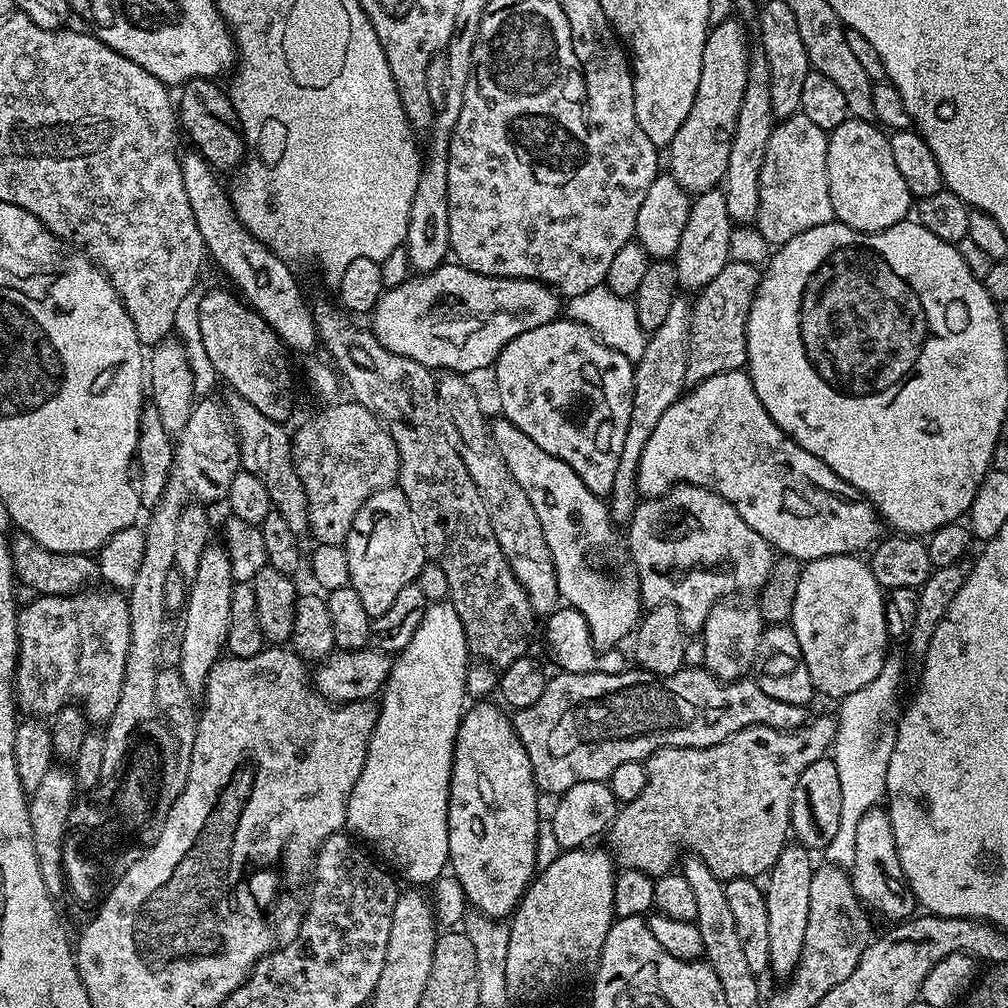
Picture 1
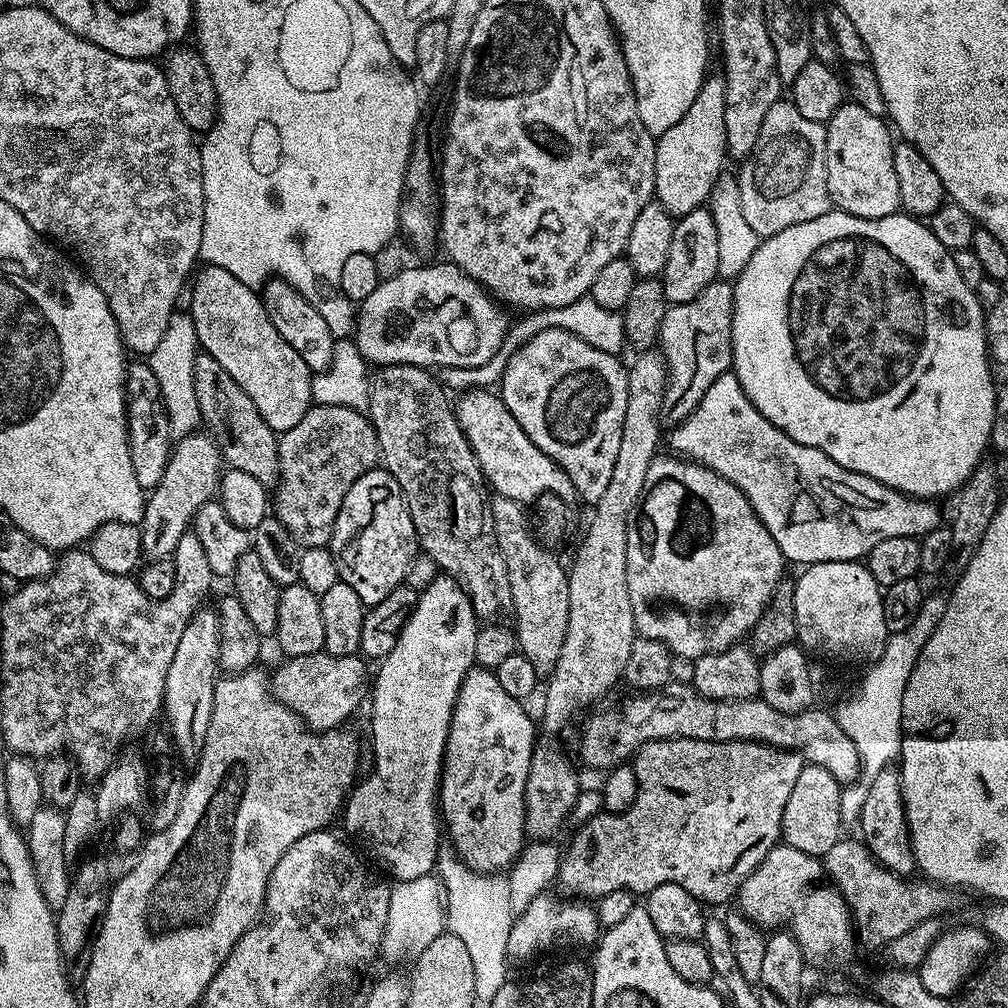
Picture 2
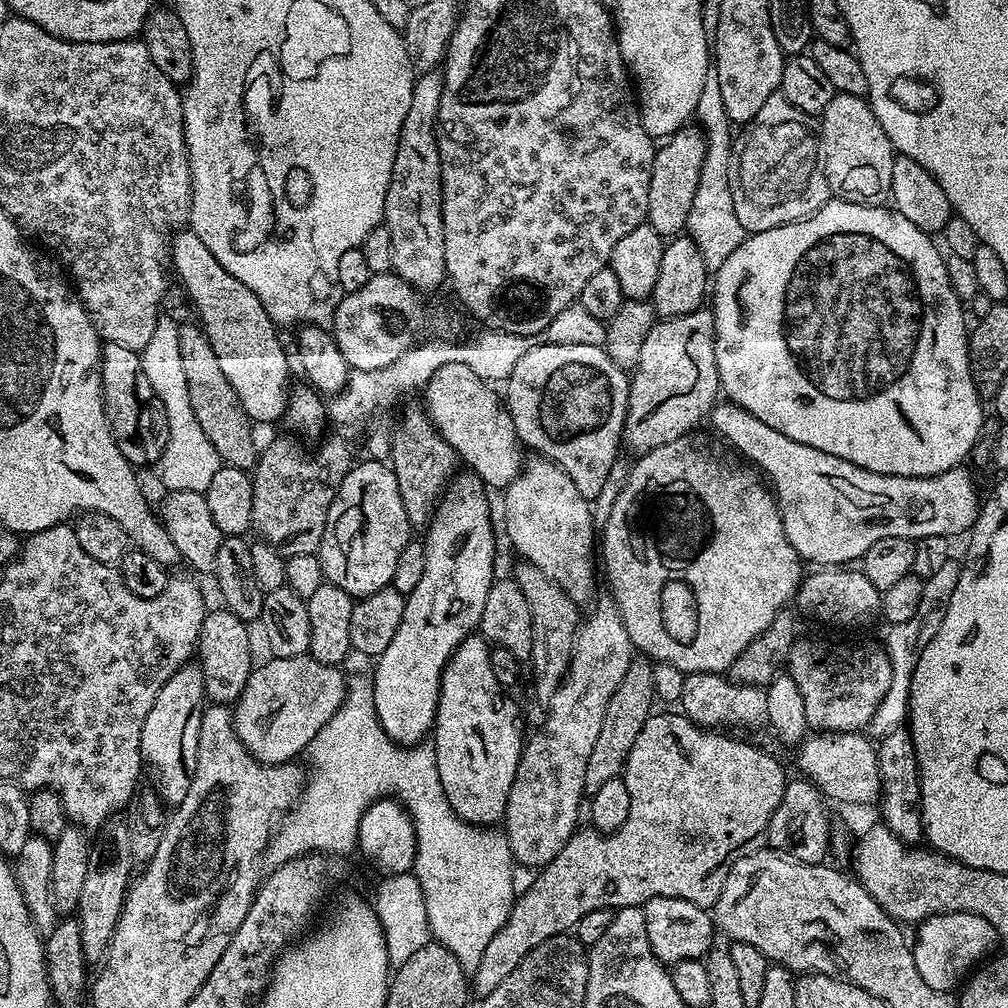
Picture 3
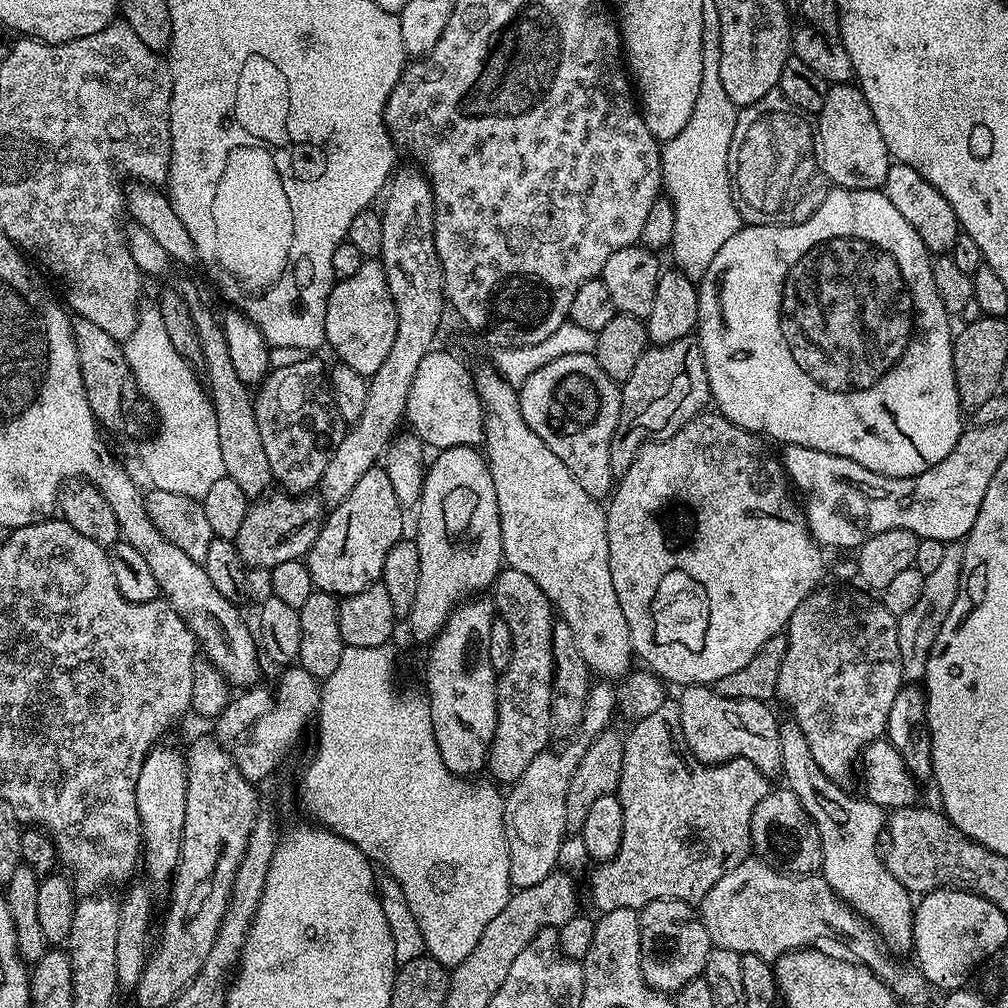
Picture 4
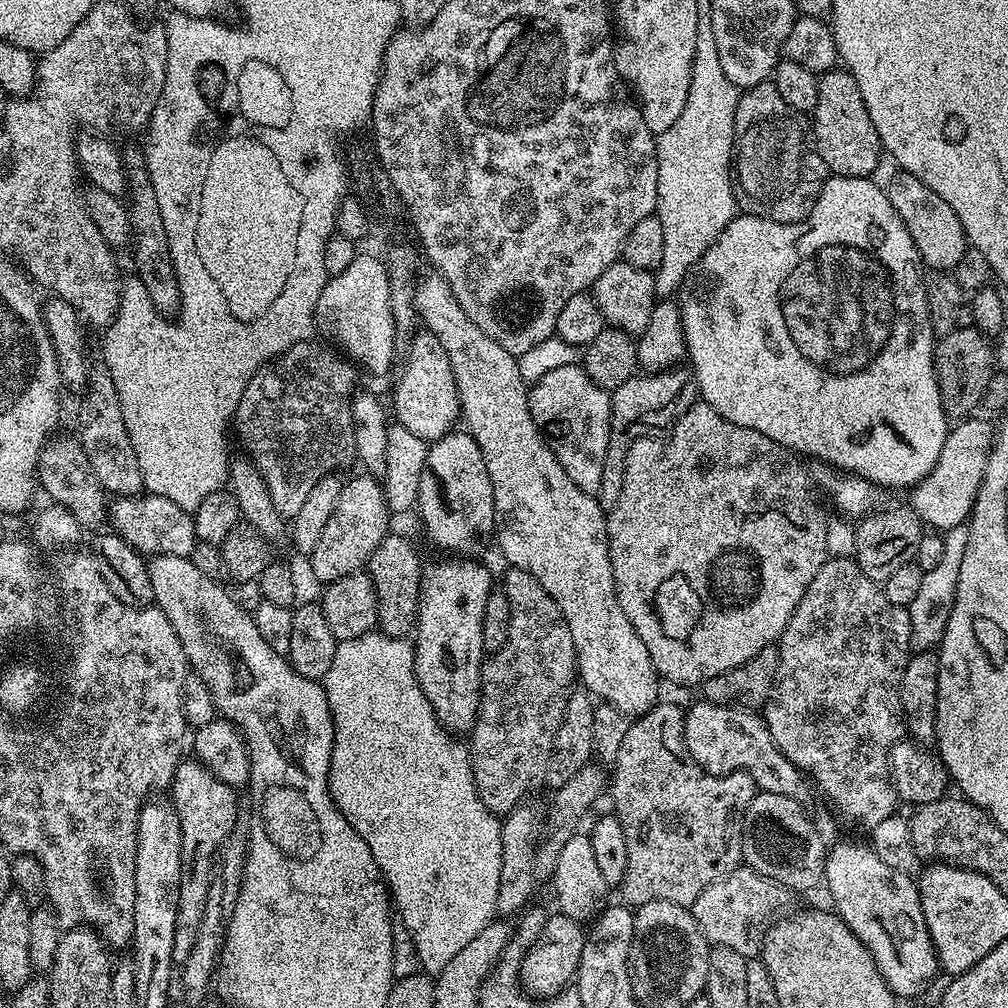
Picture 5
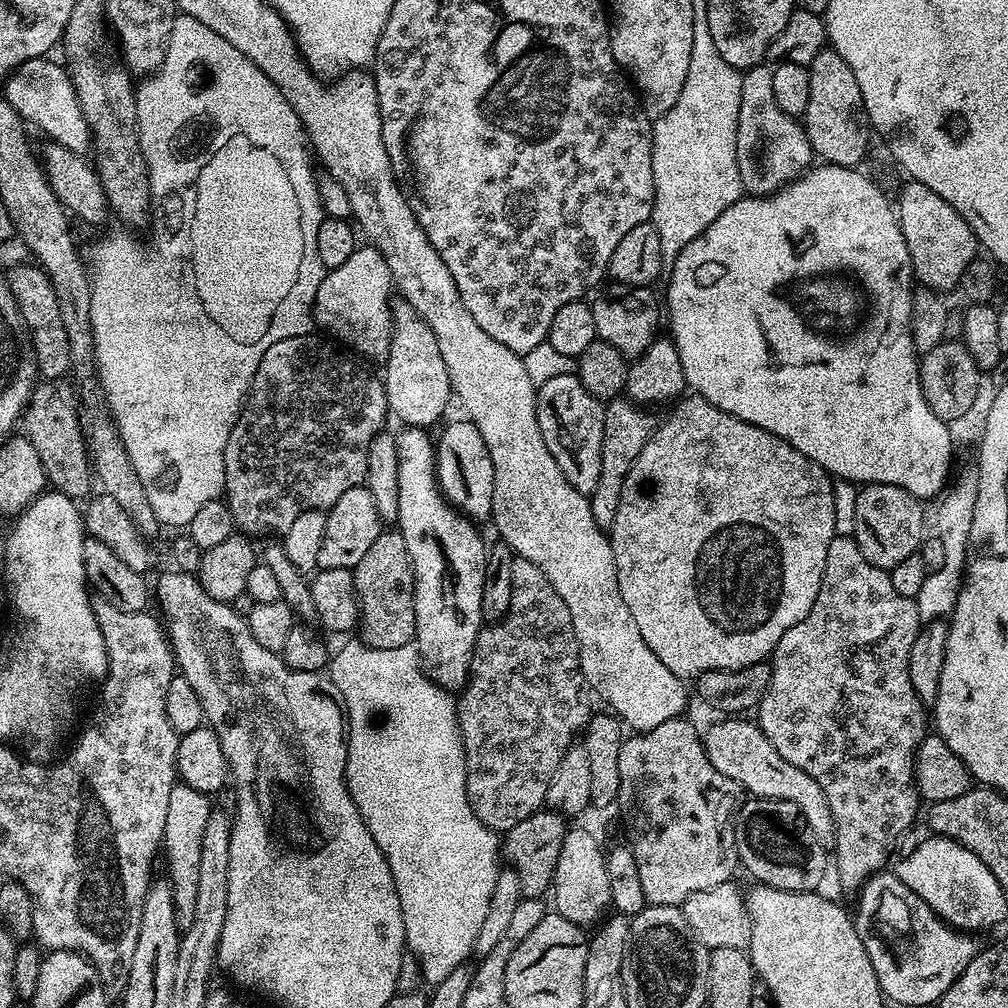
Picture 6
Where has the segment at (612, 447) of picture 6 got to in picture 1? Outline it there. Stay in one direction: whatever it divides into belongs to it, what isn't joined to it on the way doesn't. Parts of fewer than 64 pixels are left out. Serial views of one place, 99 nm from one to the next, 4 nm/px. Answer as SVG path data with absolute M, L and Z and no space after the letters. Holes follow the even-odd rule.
M732 260L718 278L711 280L699 293L700 296L692 304L692 325L688 328L688 365L686 381L689 385L701 384L719 372L734 372L743 369L748 363L748 347L746 346L746 324L750 314L752 299L760 285L761 269L754 264Z

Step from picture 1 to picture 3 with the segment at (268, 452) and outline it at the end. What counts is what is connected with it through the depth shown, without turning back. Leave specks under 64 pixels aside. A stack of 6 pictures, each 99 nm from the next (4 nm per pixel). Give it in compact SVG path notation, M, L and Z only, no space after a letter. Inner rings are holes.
M199 323L179 325L178 354L182 354L182 370L186 373L186 390L190 394L194 418L198 418L198 426L206 430L206 438L210 438L214 450L218 450L221 461L229 468L255 469L258 447L252 437L253 421L248 419L246 410L242 410L238 394L234 394L234 386L226 382L226 374L222 374L222 366L218 366L214 346L210 346Z

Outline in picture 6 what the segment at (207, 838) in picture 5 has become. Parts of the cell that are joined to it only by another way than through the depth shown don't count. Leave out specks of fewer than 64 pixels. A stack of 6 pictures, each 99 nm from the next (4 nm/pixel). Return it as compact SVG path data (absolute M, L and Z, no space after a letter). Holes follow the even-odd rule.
M182 782L173 784L170 802L166 805L166 826L162 856L168 859L166 878L174 890L174 914L180 929L186 929L194 922L194 897L198 894L198 858L202 858L202 834L206 831L206 818L214 811L208 805L209 797Z

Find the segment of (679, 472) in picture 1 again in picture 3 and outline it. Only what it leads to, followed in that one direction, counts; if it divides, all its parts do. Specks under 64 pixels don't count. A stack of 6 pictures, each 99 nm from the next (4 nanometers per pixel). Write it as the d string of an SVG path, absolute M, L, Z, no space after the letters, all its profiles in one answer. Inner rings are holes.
M731 402L717 403L710 413L711 420L725 436L723 439L766 477L780 508L782 526L786 530L786 538L790 538L790 546L794 546L801 561L808 563L809 560L816 564L812 566L851 565L851 560L859 561L866 550L882 538L897 536L913 542L931 536L955 538L959 532L967 533L971 529L980 512L982 496L976 493L976 480L967 472L967 467L951 468L933 476L887 476L862 470L862 466L854 466L842 458L834 458L834 454L814 450L814 446L794 442L794 438L778 434L774 426L766 426L766 422Z

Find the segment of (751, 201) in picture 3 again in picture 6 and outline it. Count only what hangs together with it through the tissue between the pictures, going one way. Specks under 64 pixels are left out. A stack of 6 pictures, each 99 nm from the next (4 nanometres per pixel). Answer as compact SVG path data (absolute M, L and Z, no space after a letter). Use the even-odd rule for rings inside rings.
M767 63L755 64L741 75L742 102L738 106L738 174L745 193L771 196L808 171L814 153L804 125L797 117L786 114L774 99L774 74Z

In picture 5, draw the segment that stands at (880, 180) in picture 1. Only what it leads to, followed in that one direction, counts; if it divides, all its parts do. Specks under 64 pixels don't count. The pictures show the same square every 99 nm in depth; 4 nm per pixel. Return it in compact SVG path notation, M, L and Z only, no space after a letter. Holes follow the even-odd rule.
M837 66L820 76L818 106L814 106L810 114L810 136L819 163L821 160L829 168L829 173L871 177L872 171L880 164L882 149L878 130L874 130L874 122L870 122L870 110L866 110L866 102L862 102L858 82L854 82L843 67Z

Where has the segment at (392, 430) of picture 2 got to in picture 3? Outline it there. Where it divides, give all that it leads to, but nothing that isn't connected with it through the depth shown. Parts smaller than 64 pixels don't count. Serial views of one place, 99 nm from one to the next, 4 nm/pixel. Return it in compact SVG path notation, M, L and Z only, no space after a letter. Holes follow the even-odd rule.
M417 410L400 424L392 442L390 467L398 478L398 490L404 499L408 520L413 526L427 525L436 510L436 505L444 489L457 475L458 457L456 451L442 438L442 434L423 411Z

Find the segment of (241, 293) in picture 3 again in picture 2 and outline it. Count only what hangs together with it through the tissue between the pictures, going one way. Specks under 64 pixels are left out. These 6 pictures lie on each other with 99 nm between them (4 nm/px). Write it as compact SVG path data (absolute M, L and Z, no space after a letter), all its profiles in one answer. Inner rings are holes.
M209 263L207 267L201 267L190 284L190 315L199 347L212 356L214 362L218 362L218 366L222 366L222 370L226 370L226 374L230 374L230 378L234 378L234 382L242 386L242 390L246 390L250 402L258 406L258 414L266 418L266 426L273 428L277 434L298 426L298 422L302 422L302 418L313 405L313 372L308 369L306 362L302 362L302 354L298 354L298 350L294 350L294 346L290 346L290 342L286 342L286 338L282 338L282 334L274 330L274 322L270 322L270 314L266 314L261 293L253 285L243 284L234 272L220 267L219 264Z

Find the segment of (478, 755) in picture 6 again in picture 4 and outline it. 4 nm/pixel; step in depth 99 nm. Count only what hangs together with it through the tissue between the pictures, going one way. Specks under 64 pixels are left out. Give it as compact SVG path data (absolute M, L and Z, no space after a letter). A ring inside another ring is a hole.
M505 567L496 576L496 582L490 589L490 599L496 605L497 613L510 626L514 642L514 654L510 657L510 666L499 673L496 682L496 733L488 751L487 771L492 771L491 779L504 786L516 783L517 778L538 758L538 754L549 747L548 739L552 736L552 625L554 609L551 600L527 574L522 570Z

